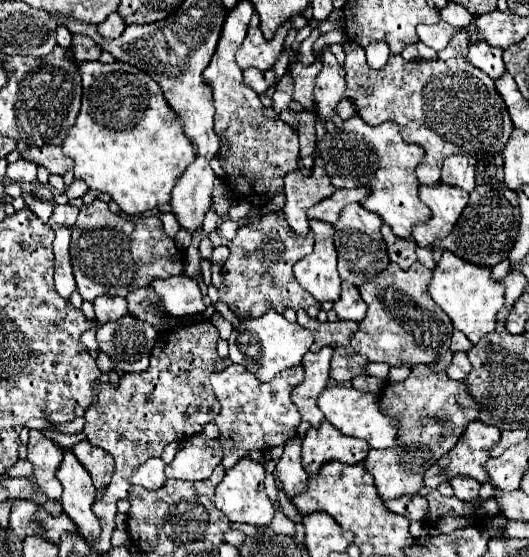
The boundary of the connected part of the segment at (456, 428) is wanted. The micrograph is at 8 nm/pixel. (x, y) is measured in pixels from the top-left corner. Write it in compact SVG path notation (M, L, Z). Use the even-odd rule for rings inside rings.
M415 366L409 374L407 380L397 382L397 384L387 384L387 388L383 390L379 404L383 410L387 410L389 414L401 414L401 426L399 426L399 438L397 444L389 450L369 450L367 458L365 458L365 468L373 474L375 478L375 486L377 492L383 500L391 500L395 496L405 496L405 494L417 494L419 488L423 486L423 474L425 470L435 464L437 458L441 458L445 452L449 452L457 440L461 438L461 434L467 430L467 426L471 422L475 422L479 418L479 404L477 400L467 392L467 382L453 382L449 376L445 376L447 372L433 372L429 366Z

